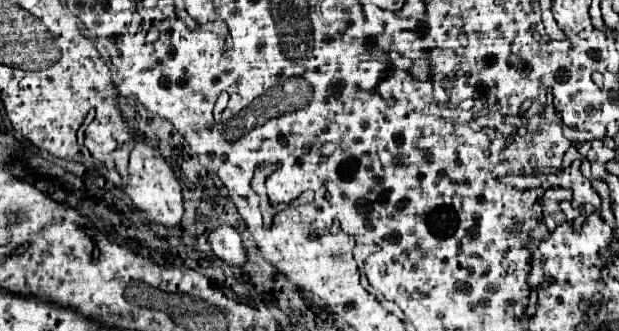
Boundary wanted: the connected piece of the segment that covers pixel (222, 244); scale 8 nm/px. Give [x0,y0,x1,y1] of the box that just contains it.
[210,227,246,265]

